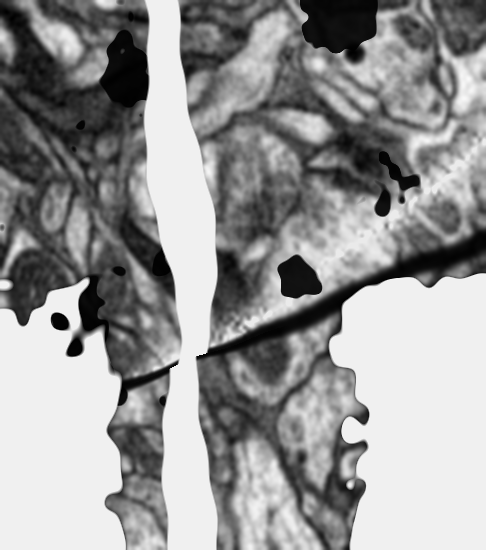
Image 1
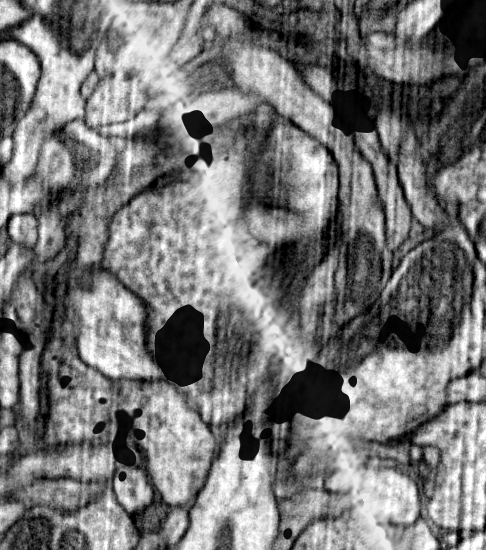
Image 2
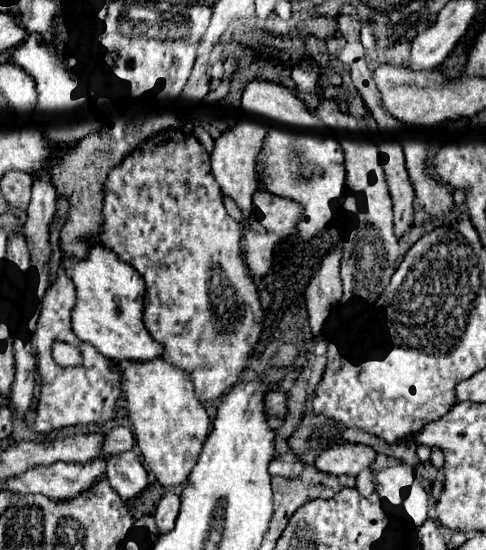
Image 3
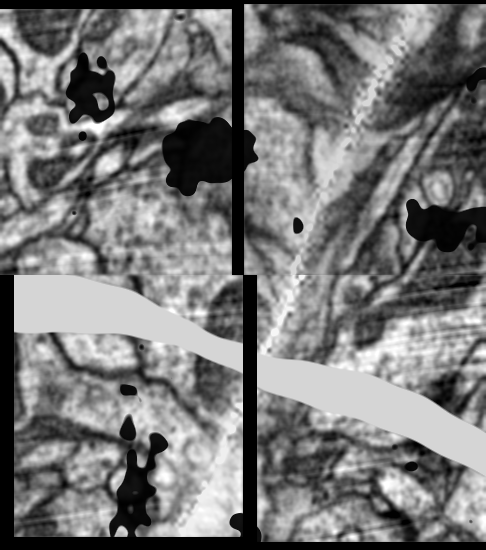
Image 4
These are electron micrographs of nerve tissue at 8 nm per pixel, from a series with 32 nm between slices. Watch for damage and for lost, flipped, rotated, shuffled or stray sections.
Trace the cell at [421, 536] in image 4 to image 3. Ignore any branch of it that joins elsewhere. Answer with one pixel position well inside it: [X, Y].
[433, 546]

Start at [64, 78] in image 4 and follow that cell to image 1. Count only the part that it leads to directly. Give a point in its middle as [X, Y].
[443, 78]

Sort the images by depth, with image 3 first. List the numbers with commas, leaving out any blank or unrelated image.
3, 2, 1, 4

